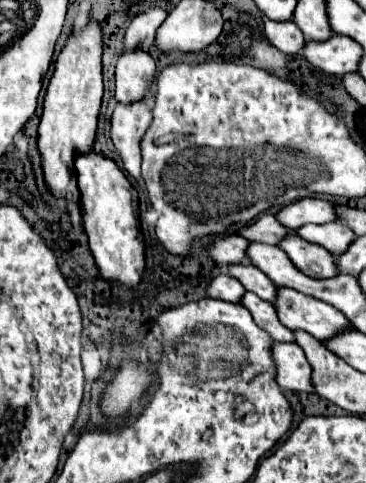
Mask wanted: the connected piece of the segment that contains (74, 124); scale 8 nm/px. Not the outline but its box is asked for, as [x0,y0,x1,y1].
[39,19,103,201]

